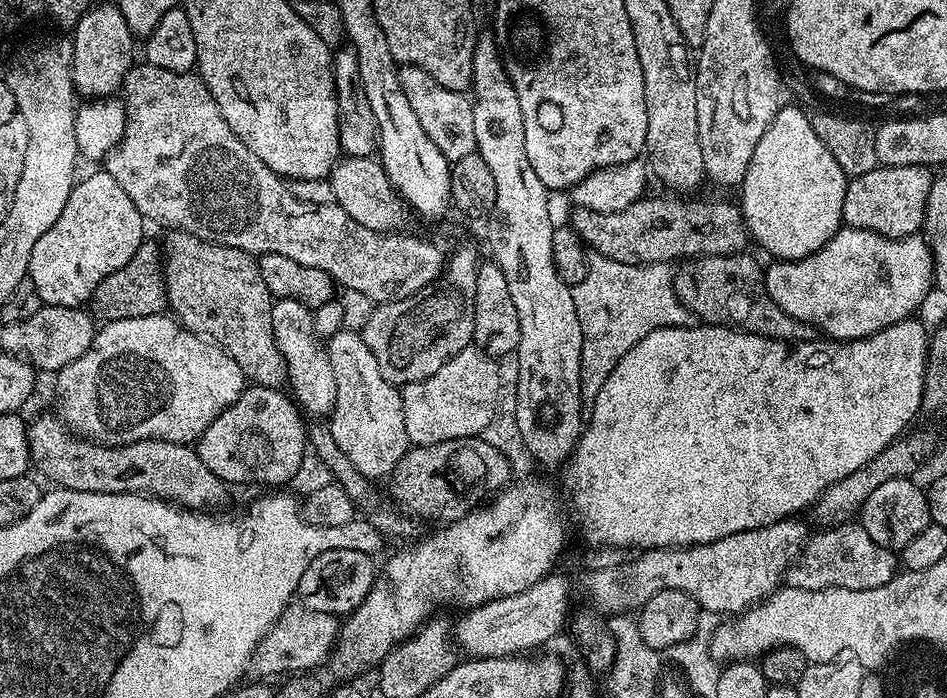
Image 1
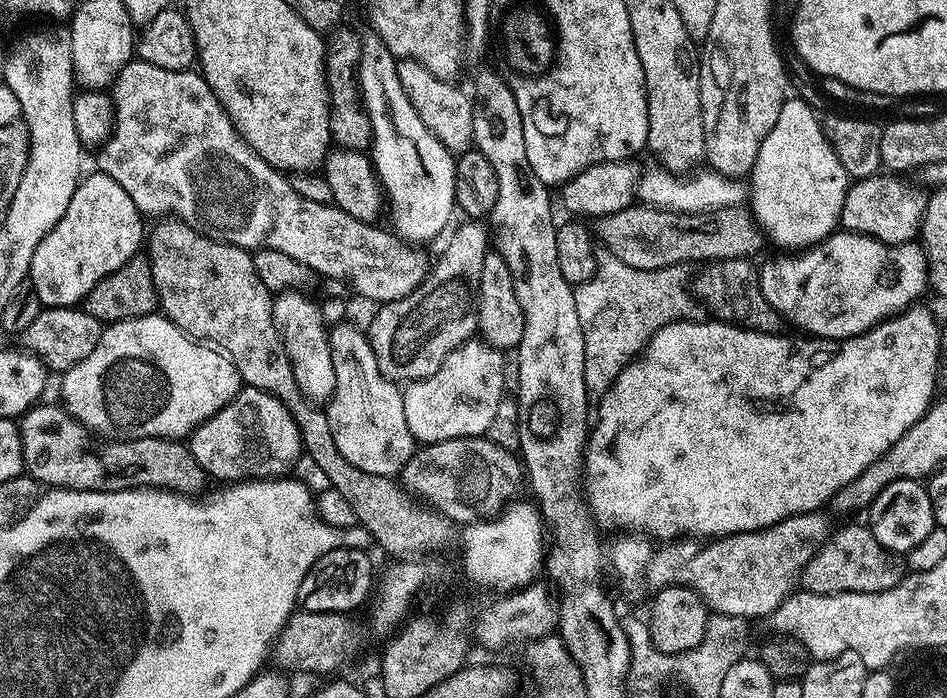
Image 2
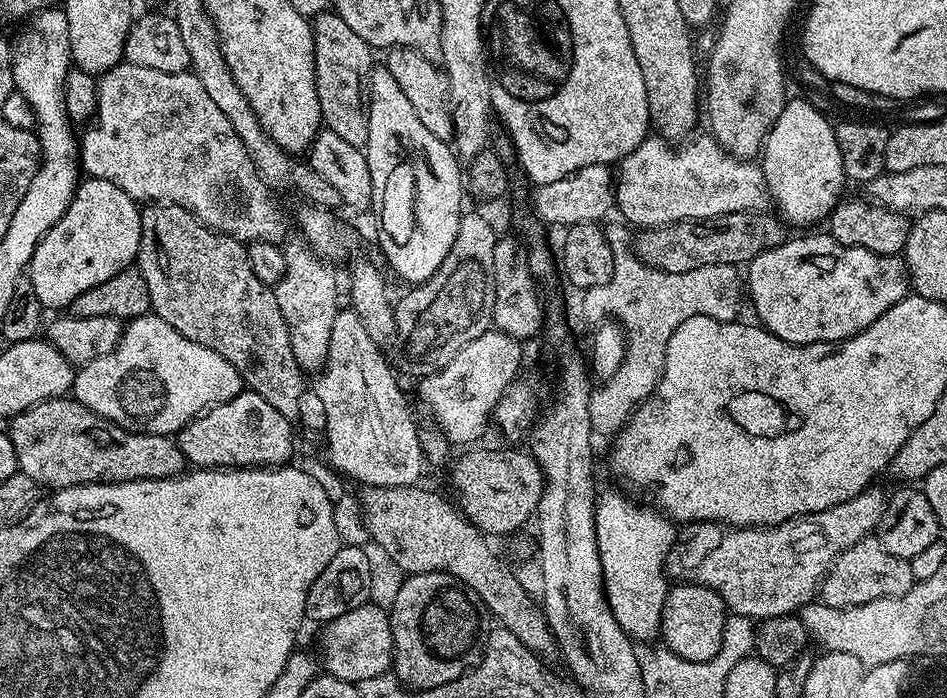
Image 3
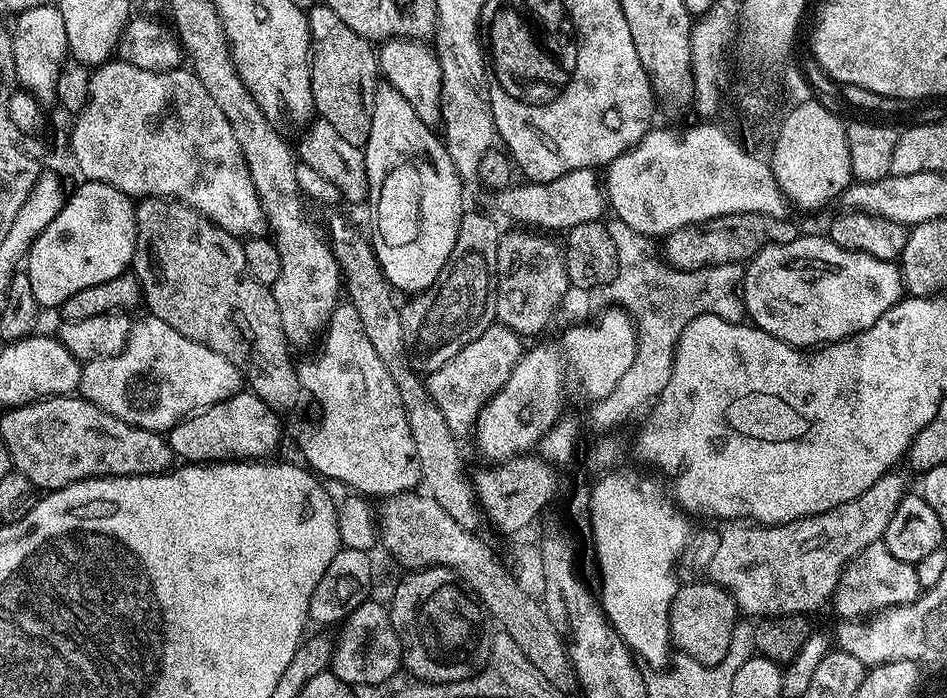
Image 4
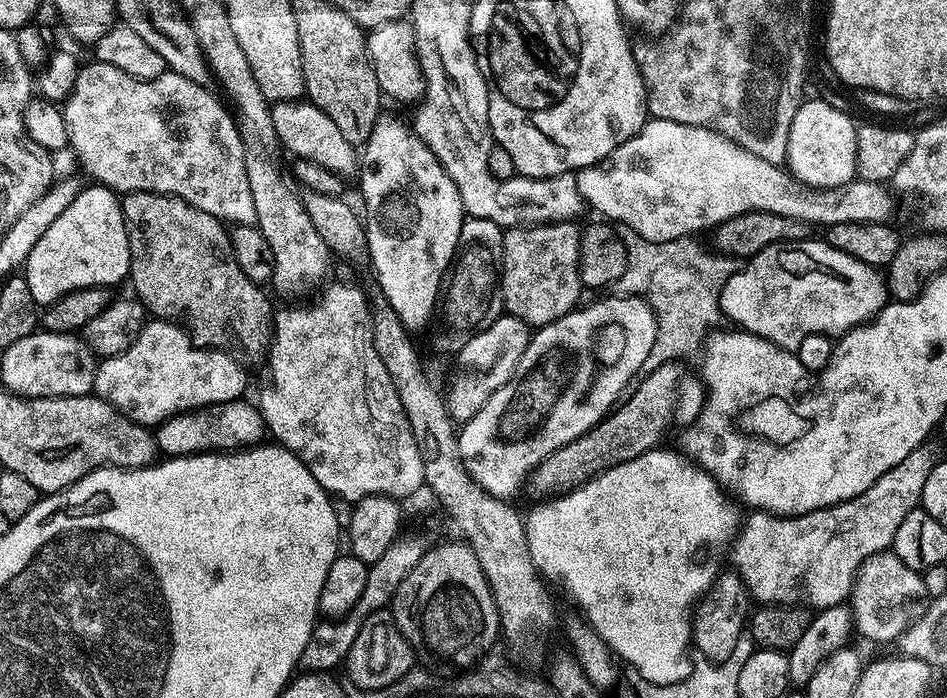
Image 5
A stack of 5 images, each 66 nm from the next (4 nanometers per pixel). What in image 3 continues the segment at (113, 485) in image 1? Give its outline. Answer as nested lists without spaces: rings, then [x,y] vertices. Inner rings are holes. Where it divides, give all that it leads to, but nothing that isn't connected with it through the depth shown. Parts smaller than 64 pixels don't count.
[[[75,398],[43,400],[24,412],[11,417],[12,428],[7,429],[14,444],[19,471],[48,490],[73,488],[79,484],[117,484],[131,480],[170,480],[185,471],[186,461],[182,450],[172,436],[155,436],[149,432],[125,432],[101,416],[94,415]]]

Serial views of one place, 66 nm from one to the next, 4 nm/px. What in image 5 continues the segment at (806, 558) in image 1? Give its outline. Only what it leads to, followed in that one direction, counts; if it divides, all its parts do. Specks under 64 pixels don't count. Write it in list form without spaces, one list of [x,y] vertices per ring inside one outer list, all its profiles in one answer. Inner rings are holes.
[[[885,550],[868,556],[860,563],[856,581],[852,584],[850,611],[855,631],[868,640],[895,641],[924,611],[928,599],[923,575],[906,566],[895,552]]]

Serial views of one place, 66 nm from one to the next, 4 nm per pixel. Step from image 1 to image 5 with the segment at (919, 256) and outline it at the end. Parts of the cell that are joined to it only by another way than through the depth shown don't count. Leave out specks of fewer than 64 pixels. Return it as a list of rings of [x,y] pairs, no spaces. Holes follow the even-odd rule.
[[[809,238],[807,240],[787,240],[781,244],[771,244],[770,246],[766,246],[766,250],[762,250],[756,256],[751,257],[747,263],[733,274],[730,282],[726,282],[726,286],[722,286],[720,310],[725,317],[729,316],[736,323],[733,325],[739,326],[743,331],[753,332],[756,336],[766,338],[772,344],[777,344],[779,348],[796,350],[799,349],[799,344],[807,336],[833,336],[833,338],[836,338],[850,331],[851,328],[858,328],[861,324],[867,324],[875,320],[878,313],[884,309],[885,304],[889,303],[889,300],[888,281],[885,273],[879,267],[862,262],[850,254],[842,254],[842,250],[830,246],[827,239],[820,238],[820,240],[815,240],[815,238]]]

